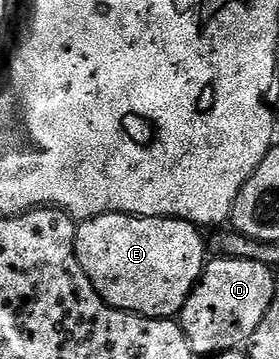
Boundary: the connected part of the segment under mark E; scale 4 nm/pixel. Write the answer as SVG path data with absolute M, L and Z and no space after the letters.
M106 213L78 222L75 250L85 275L89 275L89 283L93 283L105 304L142 317L175 319L182 314L209 260L208 242L203 242L199 233L202 233L200 226L179 221L176 217L135 217L132 213Z

